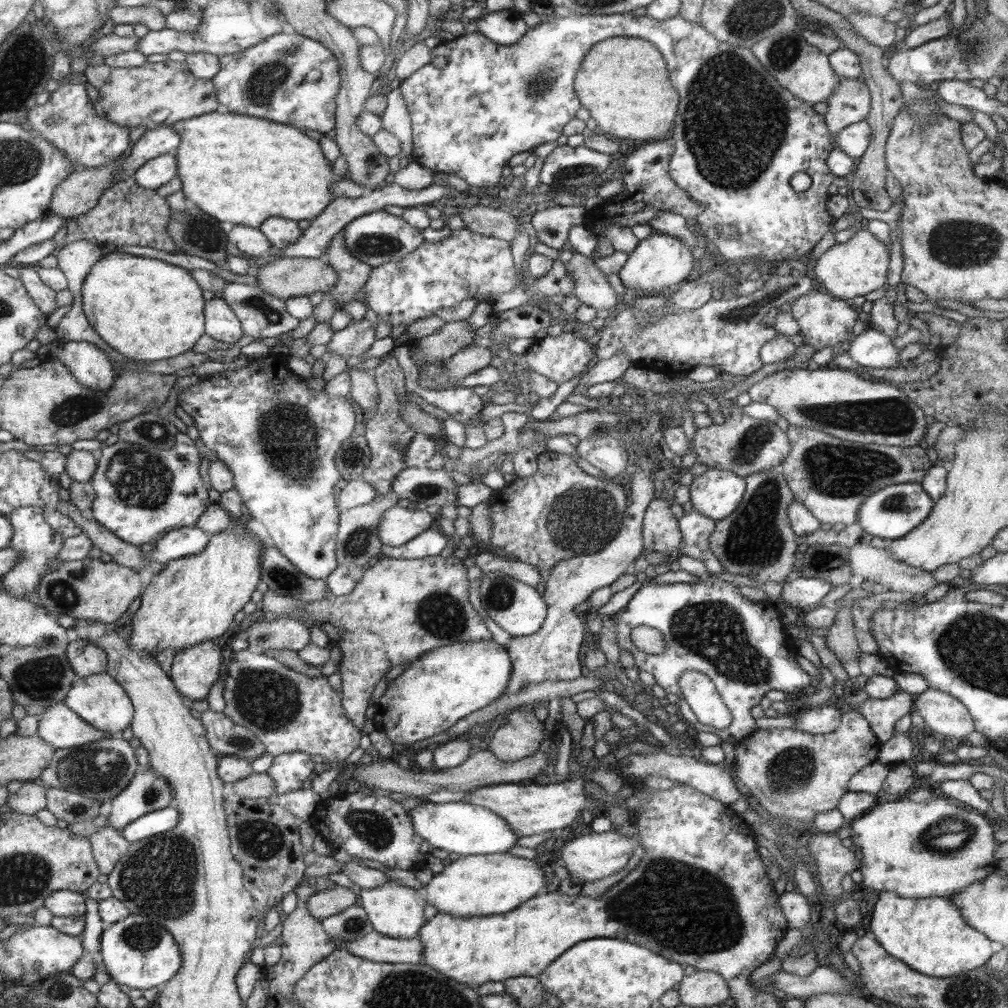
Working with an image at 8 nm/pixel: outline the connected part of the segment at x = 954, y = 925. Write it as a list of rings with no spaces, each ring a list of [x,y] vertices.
[[[881,892],[872,910],[870,930],[893,957],[934,978],[976,970],[993,956],[990,940],[968,927],[960,911],[945,897],[908,898]]]

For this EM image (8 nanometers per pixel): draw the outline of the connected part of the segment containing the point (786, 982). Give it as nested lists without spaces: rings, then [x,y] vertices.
[[[818,965],[818,968],[816,967],[806,976],[796,976],[781,969],[771,977],[773,978],[771,984],[778,990],[783,990],[794,998],[802,999],[815,994],[844,992],[844,986],[846,986],[846,980],[836,970],[832,970],[828,966]]]

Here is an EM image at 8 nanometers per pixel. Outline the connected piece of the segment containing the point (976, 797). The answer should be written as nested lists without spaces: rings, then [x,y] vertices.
[[[946,780],[937,785],[945,798],[971,810],[986,814],[991,809],[990,801],[984,800],[970,780]]]

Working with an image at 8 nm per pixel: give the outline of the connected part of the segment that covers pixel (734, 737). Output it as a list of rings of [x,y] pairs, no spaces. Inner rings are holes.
[[[711,573],[690,584],[654,584],[652,580],[646,579],[628,604],[613,616],[619,649],[628,650],[634,656],[635,666],[652,674],[655,683],[662,686],[666,693],[681,692],[678,681],[687,670],[695,670],[710,677],[733,718],[730,726],[726,727],[726,730],[722,729],[720,738],[733,744],[744,740],[757,729],[751,708],[758,705],[769,690],[796,692],[812,682],[810,674],[796,664],[794,650],[782,630],[784,624],[780,620],[777,604],[771,600],[750,601],[742,596],[738,584],[735,586],[734,583],[735,581],[728,582],[714,577]],[[642,625],[657,628],[664,635],[667,645],[662,654],[646,654],[632,642],[632,629]]]

